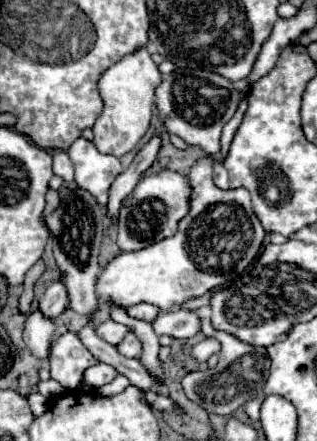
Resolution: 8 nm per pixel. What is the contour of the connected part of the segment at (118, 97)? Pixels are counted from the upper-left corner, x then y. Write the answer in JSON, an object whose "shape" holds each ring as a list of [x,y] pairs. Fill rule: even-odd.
{"shape":[[[141,47],[141,49],[125,55],[121,61],[111,65],[101,75],[99,93],[103,97],[105,107],[93,125],[93,135],[95,135],[93,145],[101,153],[123,157],[147,133],[153,103],[155,103],[155,89],[159,87],[159,83],[161,83],[161,73],[159,73],[157,65],[153,63],[147,47]]]}

